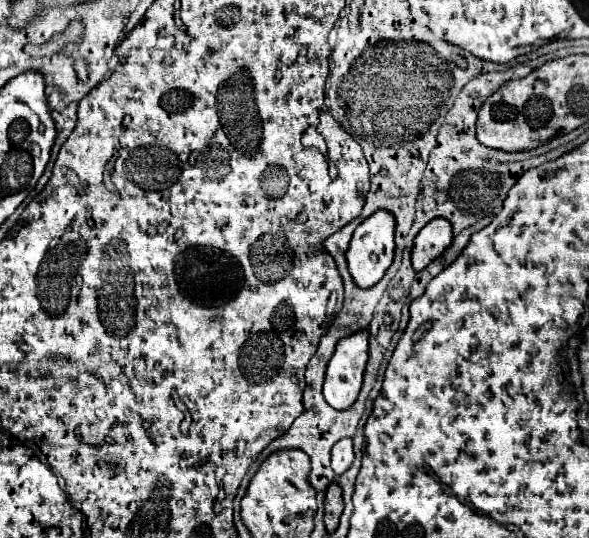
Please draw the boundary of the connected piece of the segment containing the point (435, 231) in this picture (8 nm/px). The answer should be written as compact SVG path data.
M434 218L430 224L426 224L418 236L414 238L412 248L412 266L414 270L426 268L434 258L438 258L450 244L452 244L452 226L444 218Z

